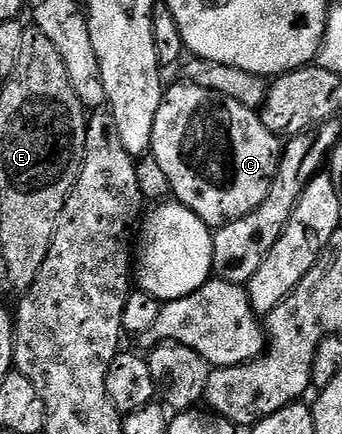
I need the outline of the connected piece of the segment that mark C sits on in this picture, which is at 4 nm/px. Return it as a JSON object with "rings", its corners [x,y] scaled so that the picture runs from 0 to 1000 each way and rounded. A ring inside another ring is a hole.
{"rings":[[[526,189],[526,194],[506,196],[503,203],[497,196],[480,210],[471,253],[459,253],[459,272],[447,281],[447,318],[442,320],[439,357],[459,364],[462,378],[471,380],[471,392],[482,392],[482,401],[494,408],[500,452],[520,468],[538,470],[553,484],[564,484],[564,493],[576,493],[576,502],[588,502],[588,512],[599,512],[608,525],[632,530],[696,505],[716,502],[734,486],[751,484],[763,465],[772,465],[778,449],[787,447],[789,424],[801,415],[804,396],[813,392],[822,357],[822,323],[819,316],[798,311],[766,286],[749,251],[705,244],[705,235],[681,235],[681,226],[658,226],[623,207],[599,207],[573,194]]]}

